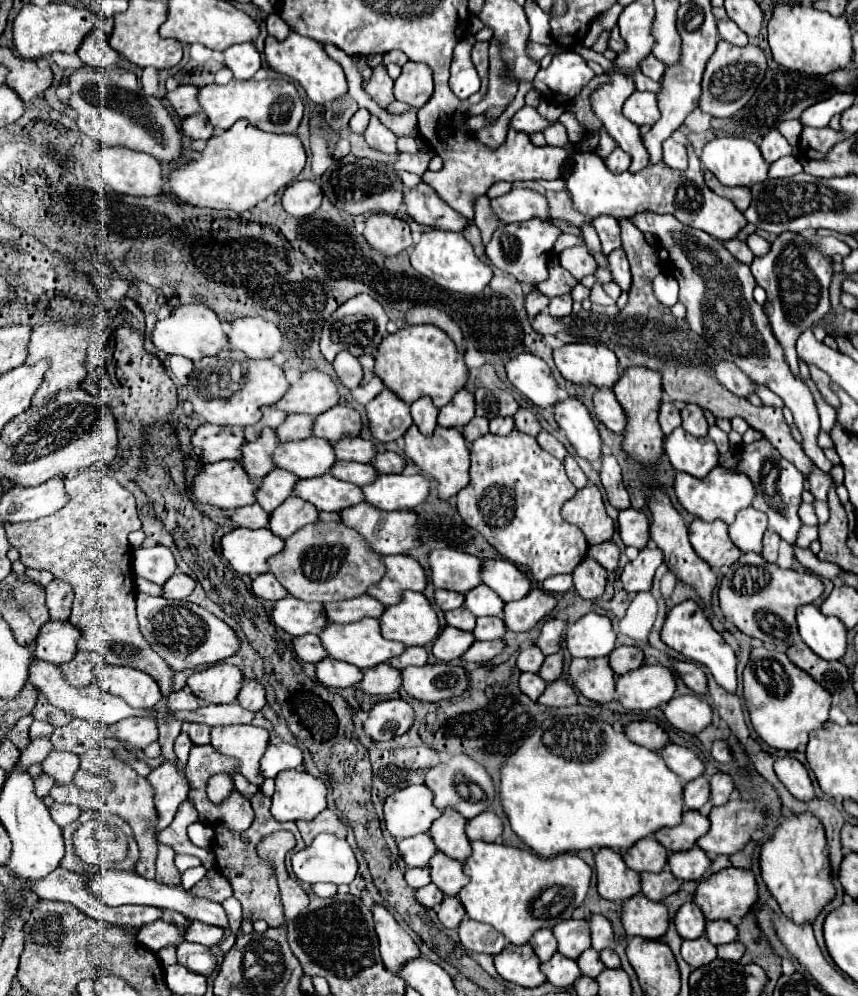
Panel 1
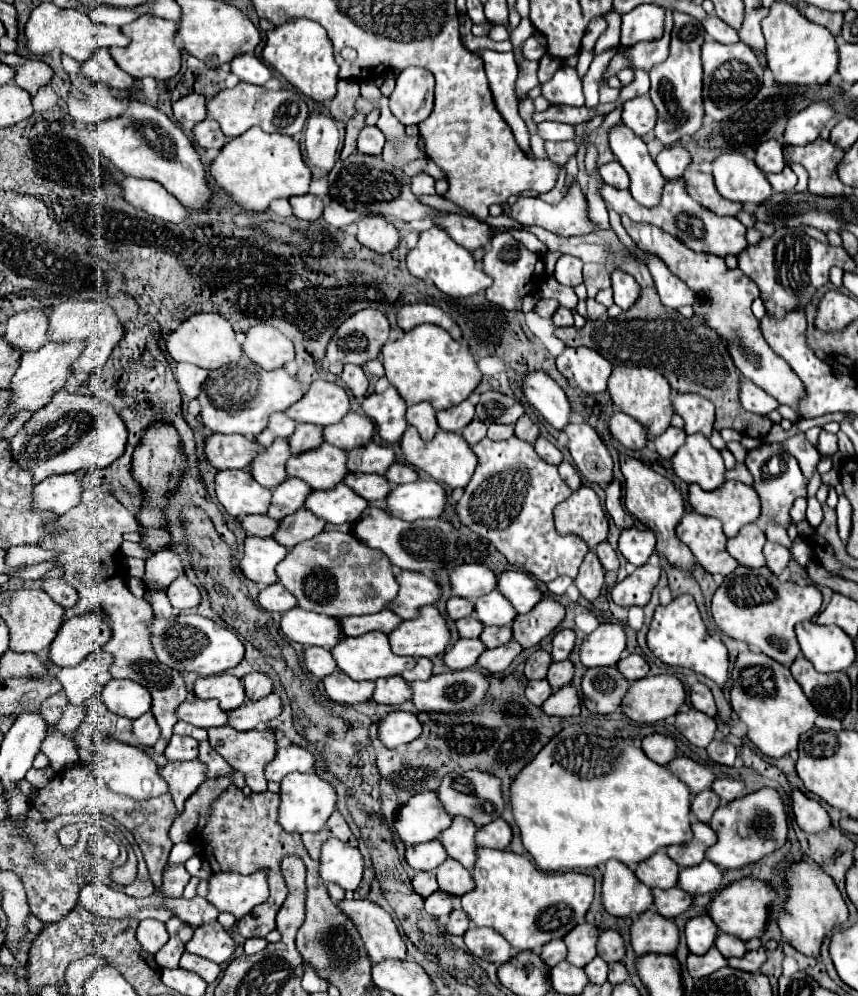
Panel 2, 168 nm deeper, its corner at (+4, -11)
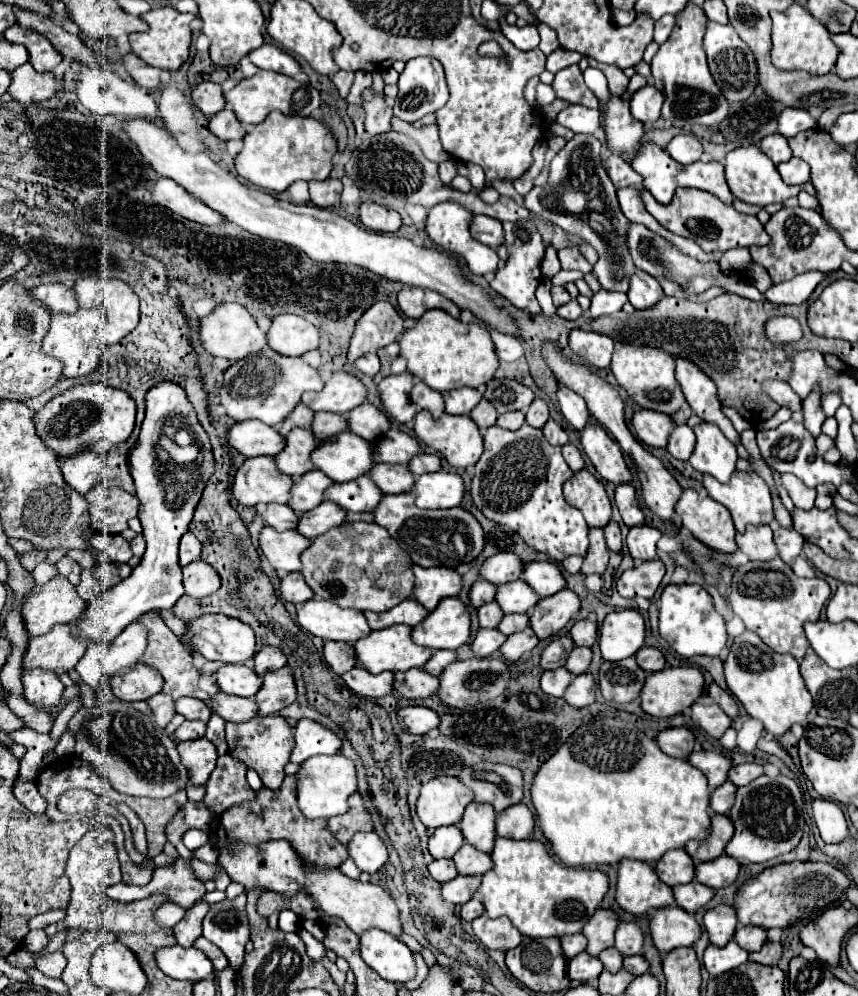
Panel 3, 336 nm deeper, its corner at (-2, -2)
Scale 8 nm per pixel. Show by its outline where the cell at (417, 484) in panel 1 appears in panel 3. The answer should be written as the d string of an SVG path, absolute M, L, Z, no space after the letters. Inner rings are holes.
M434 472L416 478L412 488L418 508L456 508L464 498L464 480L454 472Z

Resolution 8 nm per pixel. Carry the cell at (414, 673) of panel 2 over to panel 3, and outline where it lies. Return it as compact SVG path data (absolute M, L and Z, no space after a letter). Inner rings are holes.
M436 650L434 656L424 664L426 672L432 672L432 676L440 676L448 664L456 662L454 650Z

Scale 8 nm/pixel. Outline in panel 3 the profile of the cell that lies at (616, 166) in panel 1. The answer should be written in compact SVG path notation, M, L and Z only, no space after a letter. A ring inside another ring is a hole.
M612 154L606 158L606 170L610 180L614 182L616 188L624 188L624 186L642 186L640 174L634 172L634 168L618 154Z

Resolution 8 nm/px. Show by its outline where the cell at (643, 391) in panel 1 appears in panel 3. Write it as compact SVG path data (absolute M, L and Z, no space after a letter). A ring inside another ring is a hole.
M622 344L612 356L610 370L614 372L616 382L642 408L672 416L684 404L684 394L680 392L680 384L674 378L674 356L668 356L668 352L660 352L660 348Z

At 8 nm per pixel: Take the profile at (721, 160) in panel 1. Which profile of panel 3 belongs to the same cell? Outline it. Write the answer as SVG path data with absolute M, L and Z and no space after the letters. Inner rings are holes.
M748 146L748 148L736 148L732 150L726 160L724 160L724 166L726 166L726 182L732 190L732 194L746 202L746 204L756 204L756 206L768 206L768 204L774 204L774 202L784 202L788 200L790 196L796 196L801 190L807 191L810 195L816 196L816 191L812 183L805 183L802 185L788 186L784 184L784 180L780 178L776 166L772 164L772 160L760 152L758 146Z

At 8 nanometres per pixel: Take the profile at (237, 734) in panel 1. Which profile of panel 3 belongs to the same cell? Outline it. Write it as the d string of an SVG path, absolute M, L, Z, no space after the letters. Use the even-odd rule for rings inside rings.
M256 716L250 722L242 724L226 724L226 740L228 752L242 760L248 768L254 768L262 778L262 784L270 790L278 790L284 780L284 766L290 762L290 754L294 748L294 728L282 716Z

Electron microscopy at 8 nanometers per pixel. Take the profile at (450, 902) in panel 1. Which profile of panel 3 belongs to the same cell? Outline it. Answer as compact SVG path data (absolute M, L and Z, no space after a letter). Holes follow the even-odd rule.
M478 898L468 900L468 902L462 906L462 910L460 910L462 920L468 920L468 922L472 922L474 918L478 918L480 914L484 914L484 906L480 904L480 900L478 900Z

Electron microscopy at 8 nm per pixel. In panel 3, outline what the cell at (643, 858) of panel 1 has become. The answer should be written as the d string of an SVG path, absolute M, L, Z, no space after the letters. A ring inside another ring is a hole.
M676 850L676 852L666 852L664 860L660 860L654 866L658 878L668 884L668 886L678 886L678 884L688 884L696 876L696 864L688 856L686 850Z

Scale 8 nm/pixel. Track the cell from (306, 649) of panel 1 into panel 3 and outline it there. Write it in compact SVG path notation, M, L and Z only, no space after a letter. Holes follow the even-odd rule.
M326 642L324 644L324 658L336 674L344 674L344 672L352 670L358 662L354 646L348 642Z

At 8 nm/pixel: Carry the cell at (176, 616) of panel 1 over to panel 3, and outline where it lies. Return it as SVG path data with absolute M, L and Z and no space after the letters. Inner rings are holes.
M204 614L196 620L192 620L186 626L186 640L192 640L194 648L206 658L206 660L220 660L220 662L246 662L256 654L256 640L254 640L254 630L236 620L228 618L224 614Z

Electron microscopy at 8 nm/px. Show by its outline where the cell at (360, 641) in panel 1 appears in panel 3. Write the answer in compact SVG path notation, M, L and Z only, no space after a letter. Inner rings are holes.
M410 626L374 630L370 636L354 644L358 662L372 674L380 674L384 670L398 672L422 668L434 650L414 644L410 632Z

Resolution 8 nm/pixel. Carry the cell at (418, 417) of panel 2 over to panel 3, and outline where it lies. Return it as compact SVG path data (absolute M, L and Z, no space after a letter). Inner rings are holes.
M416 380L414 390L412 390L412 402L420 408L420 410L430 410L432 416L440 418L444 414L444 398L440 392L428 388L424 382Z

